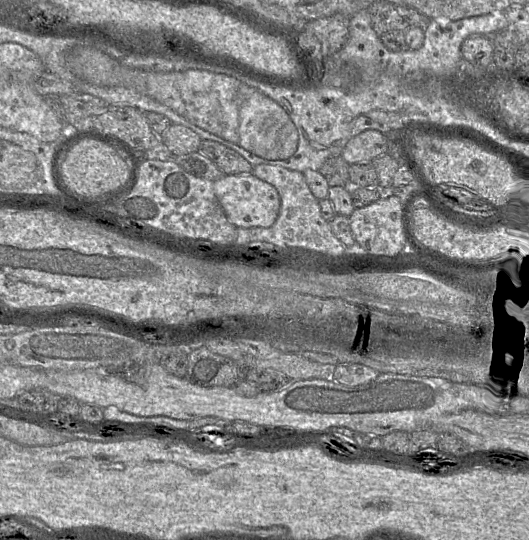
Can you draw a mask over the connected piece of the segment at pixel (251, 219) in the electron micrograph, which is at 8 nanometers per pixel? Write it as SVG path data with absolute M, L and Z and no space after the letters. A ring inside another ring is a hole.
M224 174L213 183L214 193L223 208L228 220L239 228L256 228L272 226L280 212L280 196L269 183L255 177L253 174Z

